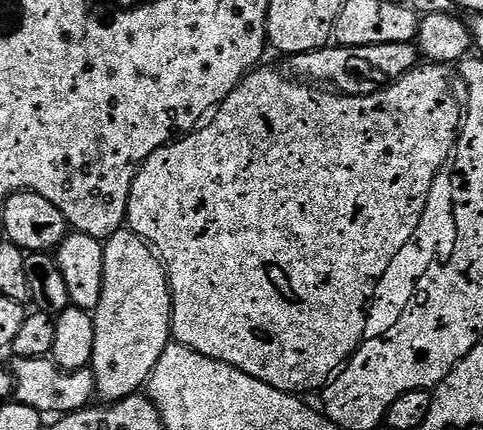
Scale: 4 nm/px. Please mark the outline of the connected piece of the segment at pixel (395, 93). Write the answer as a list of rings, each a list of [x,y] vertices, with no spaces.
[[[425,62],[423,65],[417,65],[413,71],[406,73],[398,82],[391,84],[387,89],[375,91],[372,95],[342,95],[333,93],[328,89],[313,89],[309,84],[297,81],[287,74],[284,74],[284,76],[279,75],[276,71],[260,70],[253,69],[249,71],[242,82],[220,102],[219,107],[216,108],[214,114],[207,122],[197,126],[191,133],[185,134],[179,141],[173,141],[164,147],[158,148],[144,162],[132,182],[126,223],[132,232],[144,239],[155,250],[160,258],[160,262],[163,264],[164,271],[168,277],[169,289],[172,292],[171,338],[175,342],[180,343],[183,347],[194,349],[194,353],[202,353],[214,361],[230,365],[258,381],[266,381],[266,385],[274,385],[274,389],[282,389],[283,391],[291,391],[293,393],[305,393],[304,391],[316,390],[316,392],[319,392],[343,368],[344,364],[351,359],[353,353],[364,342],[364,330],[366,329],[364,324],[364,299],[368,295],[368,287],[372,287],[372,279],[376,279],[376,275],[380,275],[380,271],[384,271],[384,263],[386,263],[386,259],[392,256],[391,251],[398,245],[398,241],[402,241],[402,237],[406,237],[408,229],[418,225],[421,218],[418,203],[423,202],[425,192],[429,191],[428,182],[432,180],[432,171],[434,170],[438,175],[441,174],[445,170],[444,162],[447,159],[449,162],[453,158],[456,149],[456,137],[460,133],[460,124],[462,122],[462,103],[461,100],[460,103],[456,100],[456,95],[452,92],[452,83],[448,80],[449,68],[434,62]]]

